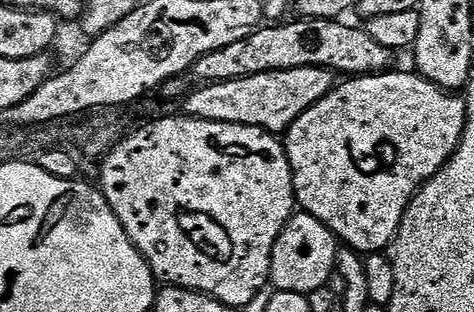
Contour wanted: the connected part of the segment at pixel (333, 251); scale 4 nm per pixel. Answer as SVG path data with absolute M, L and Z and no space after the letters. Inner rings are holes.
M299 210L281 230L271 255L270 283L280 292L309 293L326 288L337 272L340 241L317 218Z

